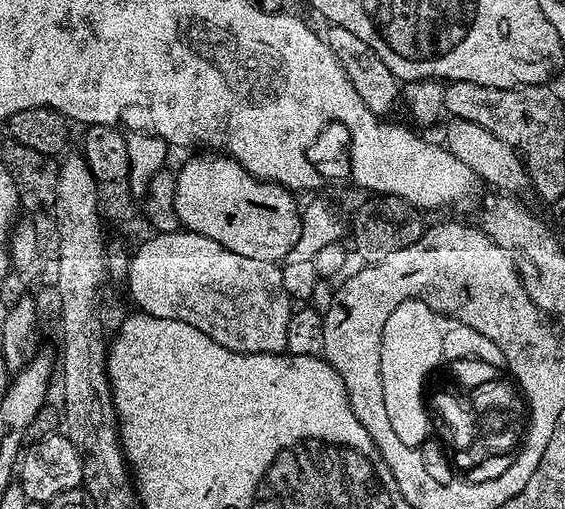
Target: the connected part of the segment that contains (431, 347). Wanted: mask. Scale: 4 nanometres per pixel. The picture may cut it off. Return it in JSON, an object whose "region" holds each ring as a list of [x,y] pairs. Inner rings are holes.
{"region":[[[406,295],[404,299],[400,299],[394,307],[392,307],[392,317],[388,321],[382,323],[382,329],[380,329],[380,337],[378,337],[378,343],[380,343],[380,351],[384,351],[384,385],[386,385],[386,404],[388,413],[390,413],[390,420],[392,425],[396,429],[396,433],[406,439],[406,443],[412,447],[424,447],[424,439],[431,436],[432,429],[430,429],[430,416],[427,404],[421,403],[422,393],[418,389],[426,389],[430,385],[430,372],[434,368],[446,367],[446,359],[444,359],[444,349],[440,345],[440,327],[434,325],[432,321],[432,309],[434,305],[428,303],[426,299],[422,297],[416,297],[416,295]],[[402,405],[417,405],[414,409],[414,417],[408,415],[405,419],[402,418],[401,407]]]}

